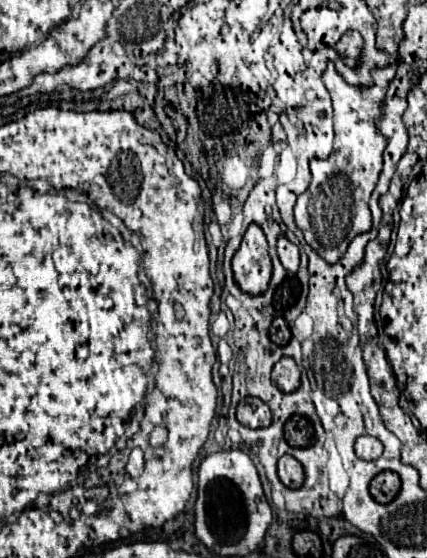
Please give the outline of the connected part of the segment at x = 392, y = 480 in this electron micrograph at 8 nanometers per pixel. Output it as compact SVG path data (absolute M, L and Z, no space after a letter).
M382 471L370 481L370 495L378 503L390 503L400 491L400 477L394 471Z

